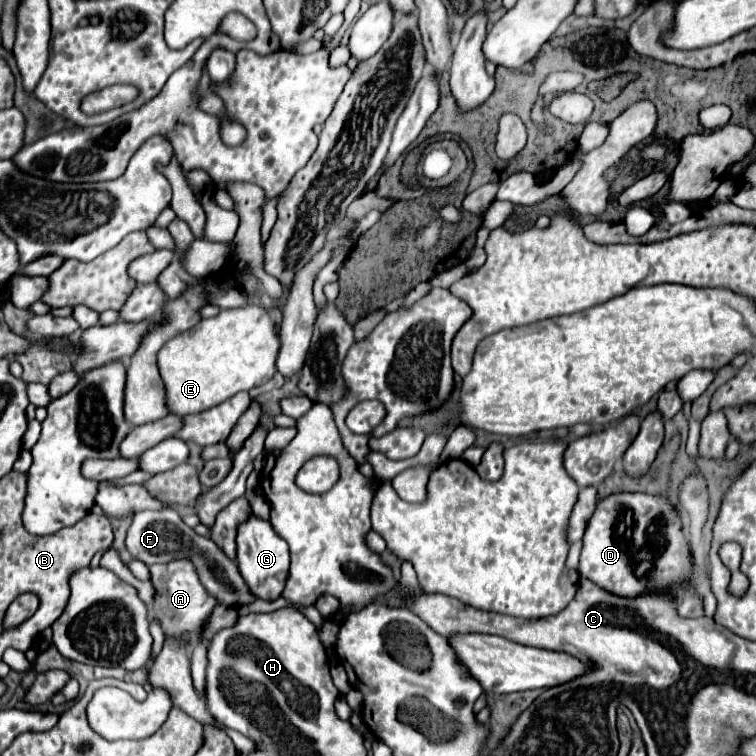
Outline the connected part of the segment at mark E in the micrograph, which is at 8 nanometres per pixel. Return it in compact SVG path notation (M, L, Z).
M262 306L220 310L214 318L200 320L188 332L176 334L158 352L160 376L166 384L172 414L198 414L232 398L242 390L262 386L276 374L280 334L274 318Z

